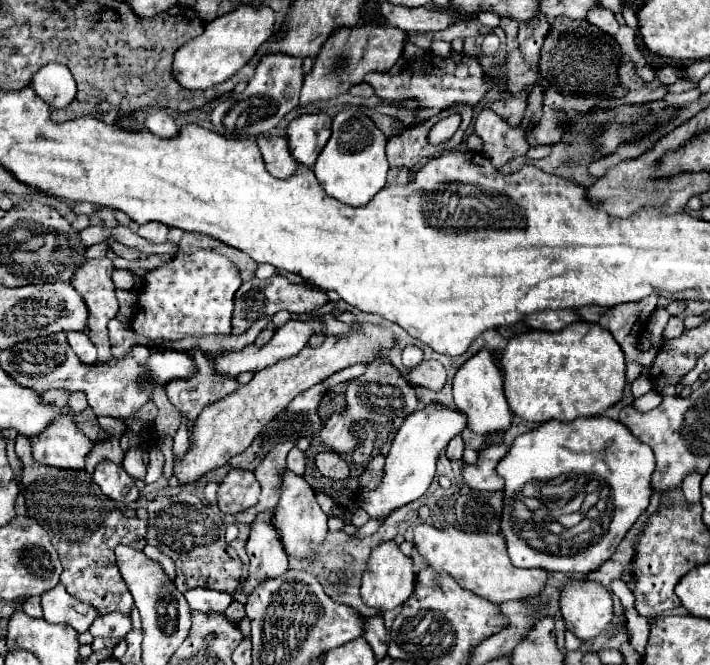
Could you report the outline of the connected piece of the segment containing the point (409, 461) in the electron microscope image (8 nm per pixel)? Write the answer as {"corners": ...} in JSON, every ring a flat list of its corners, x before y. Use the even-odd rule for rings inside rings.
{"corners":[[428,405,422,411,416,411,406,417,404,425,398,429,390,453,386,455,384,477,374,491,360,495,360,507,368,513,370,519,386,519,392,511,416,501,426,493,434,475,438,453,448,445,448,441,466,427,466,415,438,405]]}

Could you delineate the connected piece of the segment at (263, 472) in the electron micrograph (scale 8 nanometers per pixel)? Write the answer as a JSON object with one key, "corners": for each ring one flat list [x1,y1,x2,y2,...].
{"corners":[[282,443,282,445,276,445,264,459,262,463,256,467,254,475,256,476,260,487,262,487,262,495,260,495,260,501,247,509,234,515,238,523,251,523,254,521,258,513,264,513,264,511,272,511,276,505,278,505,278,487,280,487,280,475,282,471,286,469,286,455,288,451,294,447,294,443]]}

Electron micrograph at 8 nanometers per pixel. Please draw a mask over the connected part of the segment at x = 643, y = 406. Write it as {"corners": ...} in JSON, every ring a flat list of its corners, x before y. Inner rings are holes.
{"corners":[[648,391,646,395,634,399,632,401,632,407,636,407,636,411,650,411,650,409,654,409,660,403,660,399,662,397,656,391]]}

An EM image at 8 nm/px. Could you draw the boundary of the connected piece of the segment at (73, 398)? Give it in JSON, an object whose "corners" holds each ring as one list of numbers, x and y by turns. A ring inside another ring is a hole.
{"corners":[[72,393,72,395,68,397,66,405,70,407,72,413,80,413,80,411,84,411,84,409,88,407,88,403,86,403,86,395,84,395,84,393]]}

